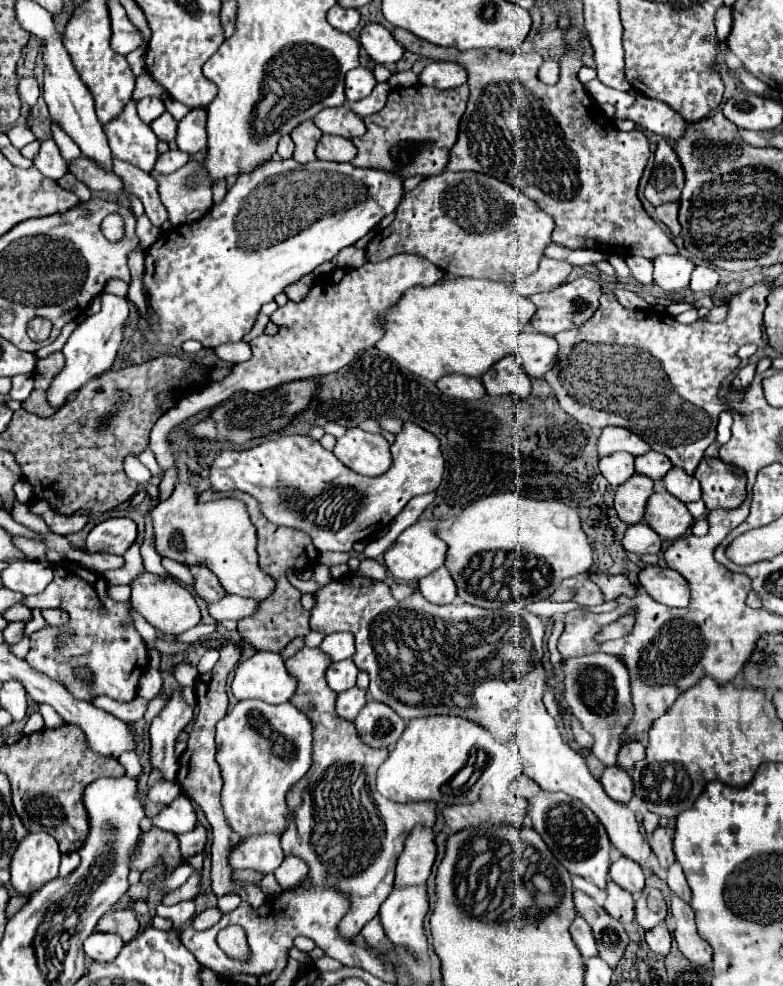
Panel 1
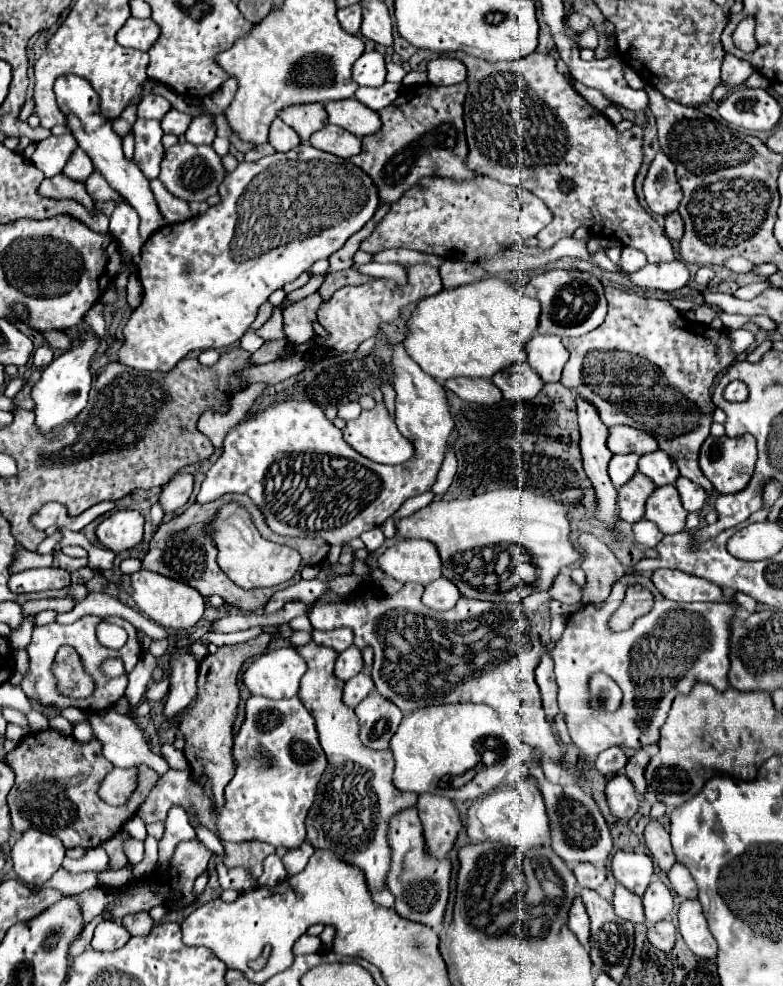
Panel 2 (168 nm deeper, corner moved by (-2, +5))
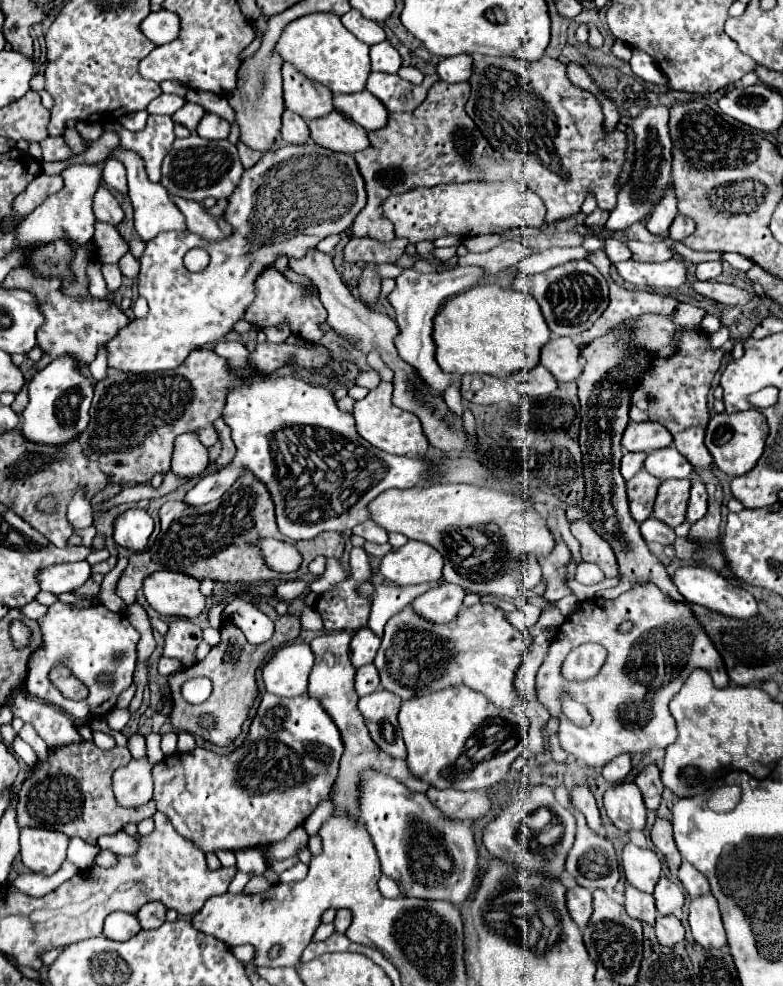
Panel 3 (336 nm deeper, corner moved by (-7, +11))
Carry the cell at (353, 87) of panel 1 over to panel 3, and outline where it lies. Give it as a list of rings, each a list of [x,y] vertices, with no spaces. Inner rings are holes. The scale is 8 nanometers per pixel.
[[[381,41],[371,47],[371,69],[373,71],[397,73],[401,63],[403,63],[403,59],[401,59],[399,51],[389,41]]]

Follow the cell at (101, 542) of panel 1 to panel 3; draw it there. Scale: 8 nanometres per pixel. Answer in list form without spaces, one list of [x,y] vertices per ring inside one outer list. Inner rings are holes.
[[[129,509],[123,515],[115,519],[115,533],[113,539],[117,545],[131,549],[131,551],[143,551],[147,547],[149,535],[153,533],[153,519],[143,509]]]

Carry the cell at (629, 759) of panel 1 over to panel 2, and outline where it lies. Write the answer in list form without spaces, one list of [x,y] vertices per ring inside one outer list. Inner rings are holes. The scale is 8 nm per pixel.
[[[640,749],[640,751],[636,751],[636,753],[628,759],[628,763],[626,763],[626,777],[634,783],[634,787],[636,787],[640,793],[646,791],[646,781],[644,781],[642,775],[644,775],[644,769],[646,769],[648,759],[650,759],[650,755],[648,755],[644,749]]]

